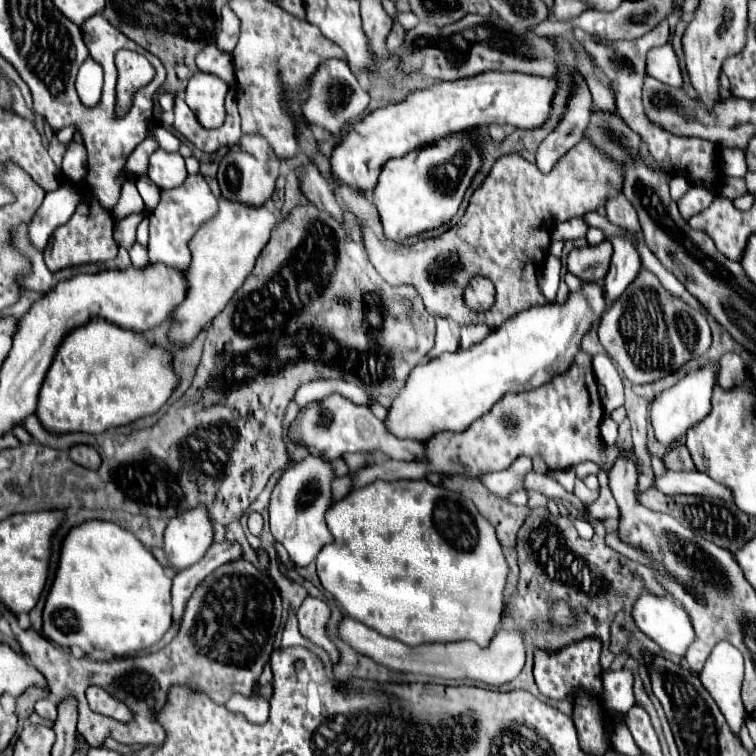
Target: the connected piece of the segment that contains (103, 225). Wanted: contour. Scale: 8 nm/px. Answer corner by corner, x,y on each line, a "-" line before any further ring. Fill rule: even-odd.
84,193
80,197
80,205
76,207
74,215
70,217
70,221
62,227
58,227
50,239
52,243
52,261
46,261
48,269
52,273
72,267
72,265
82,265
82,263
98,263
98,261
110,261
116,257
118,253
118,245
114,241
114,219
110,215
110,211
100,211
102,215
98,215
100,203
92,193

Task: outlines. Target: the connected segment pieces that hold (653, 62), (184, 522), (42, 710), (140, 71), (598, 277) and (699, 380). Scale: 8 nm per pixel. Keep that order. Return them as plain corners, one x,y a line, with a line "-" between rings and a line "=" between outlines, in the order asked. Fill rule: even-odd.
670,43
650,49
646,55
646,73
660,83
666,83
670,87
682,85
682,71
678,67
678,59
674,55
674,49
=
204,505
170,519
164,533
164,553
174,567
182,571
198,563
214,541
214,527
=
40,699
36,703
36,713
54,721
56,719
56,703
52,699
=
118,51
115,56
118,71
116,86
116,117
122,117
132,103
134,91
150,83
154,77
154,69
146,57
134,51
=
602,241
600,245
592,247
580,247
580,249
572,249
568,253
566,259
566,267
570,273
574,273
580,281
596,281
602,283
610,265
610,257
612,257
612,247
610,241
=
704,363
700,369
686,373
686,377
680,379
674,387
656,395
656,399
652,403
650,419
652,419
656,439
664,447
672,447
672,443
682,433
686,433
694,423
700,423
710,413
710,397
712,397
712,389
716,385
716,379
718,379
718,365
716,363

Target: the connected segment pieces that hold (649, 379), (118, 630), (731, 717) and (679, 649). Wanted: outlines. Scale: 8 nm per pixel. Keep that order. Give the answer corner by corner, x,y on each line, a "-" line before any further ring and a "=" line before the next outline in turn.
642,269
604,313
598,325
598,337
610,359
618,363
626,379
636,385
654,383
674,373
686,361
706,353
712,343
706,317
666,291
648,269
=
86,521
84,525
74,527
64,539
56,579
44,607
44,635
60,647
76,645
86,653
104,647
112,647
116,655
142,647
148,649
162,639
172,625
170,587
172,581
166,577
164,567
130,531
108,521
=
720,641
712,649
702,671
698,673
698,679
702,681
706,691
712,695
712,699
716,701
730,729
736,735
740,733
740,727
746,721
744,717
746,711
740,699
742,677
744,677
742,653
726,641
=
642,591
632,607
636,627
656,641
664,651
684,657
686,647
694,641
694,629
688,613
668,597

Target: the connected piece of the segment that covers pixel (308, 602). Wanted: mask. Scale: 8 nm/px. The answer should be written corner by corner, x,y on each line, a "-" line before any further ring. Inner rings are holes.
316,597
304,599
304,603
298,609
298,629
300,629
302,637
324,647
332,655
332,663
338,663
338,659
340,659
338,647
330,641
330,637
326,633
328,619
330,619
330,607

